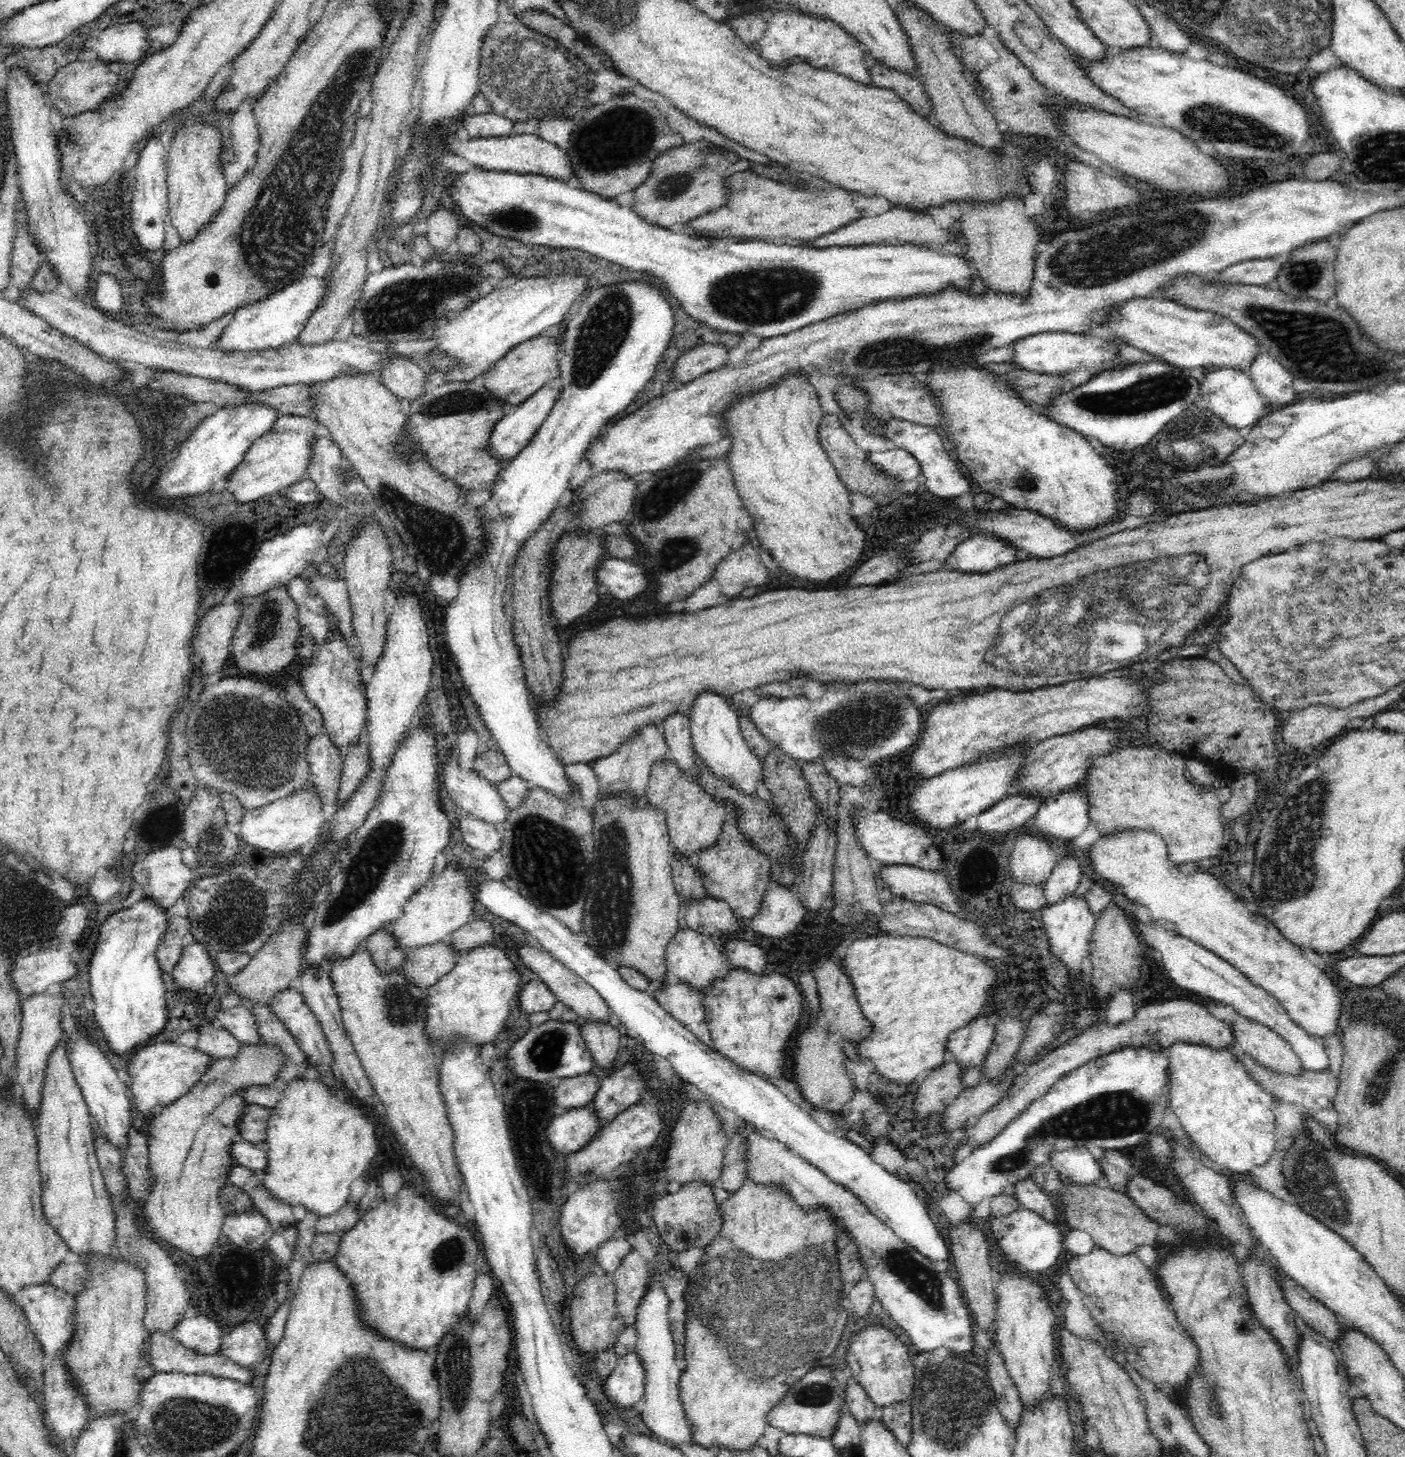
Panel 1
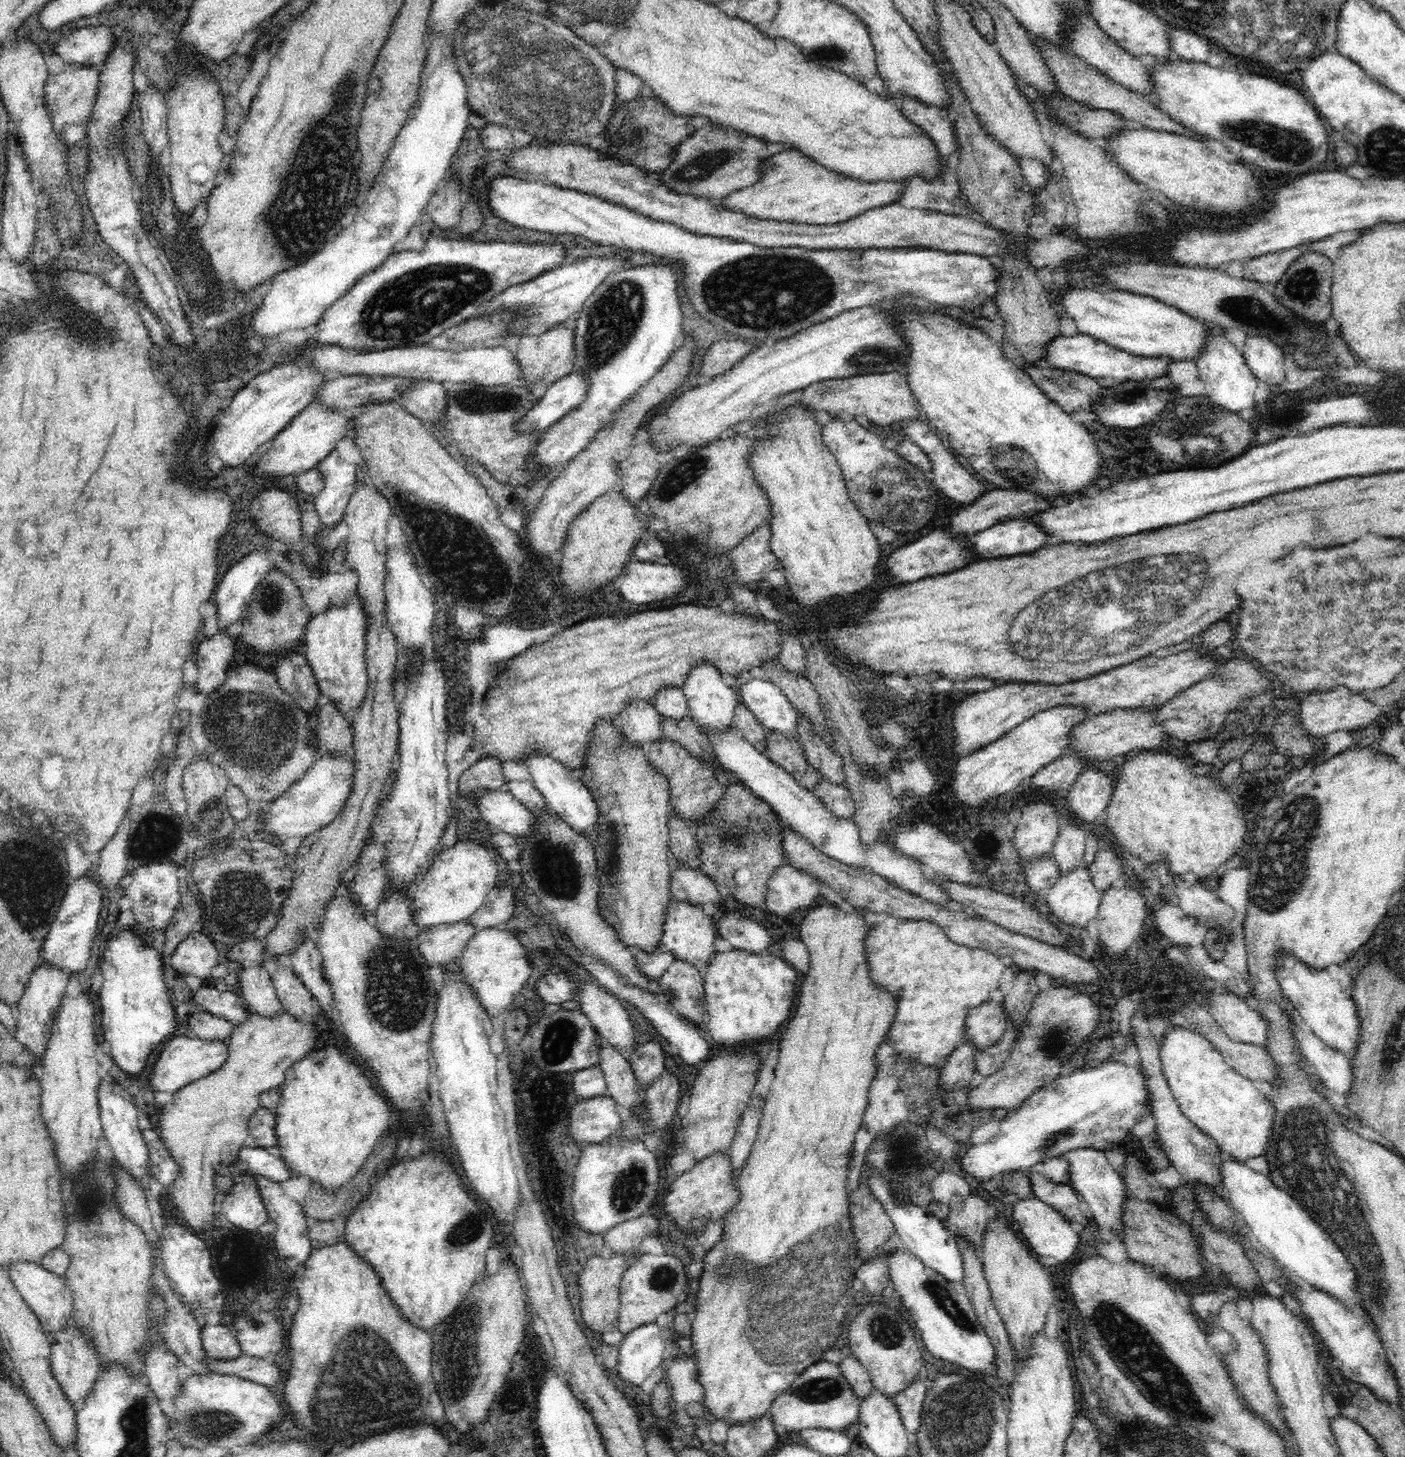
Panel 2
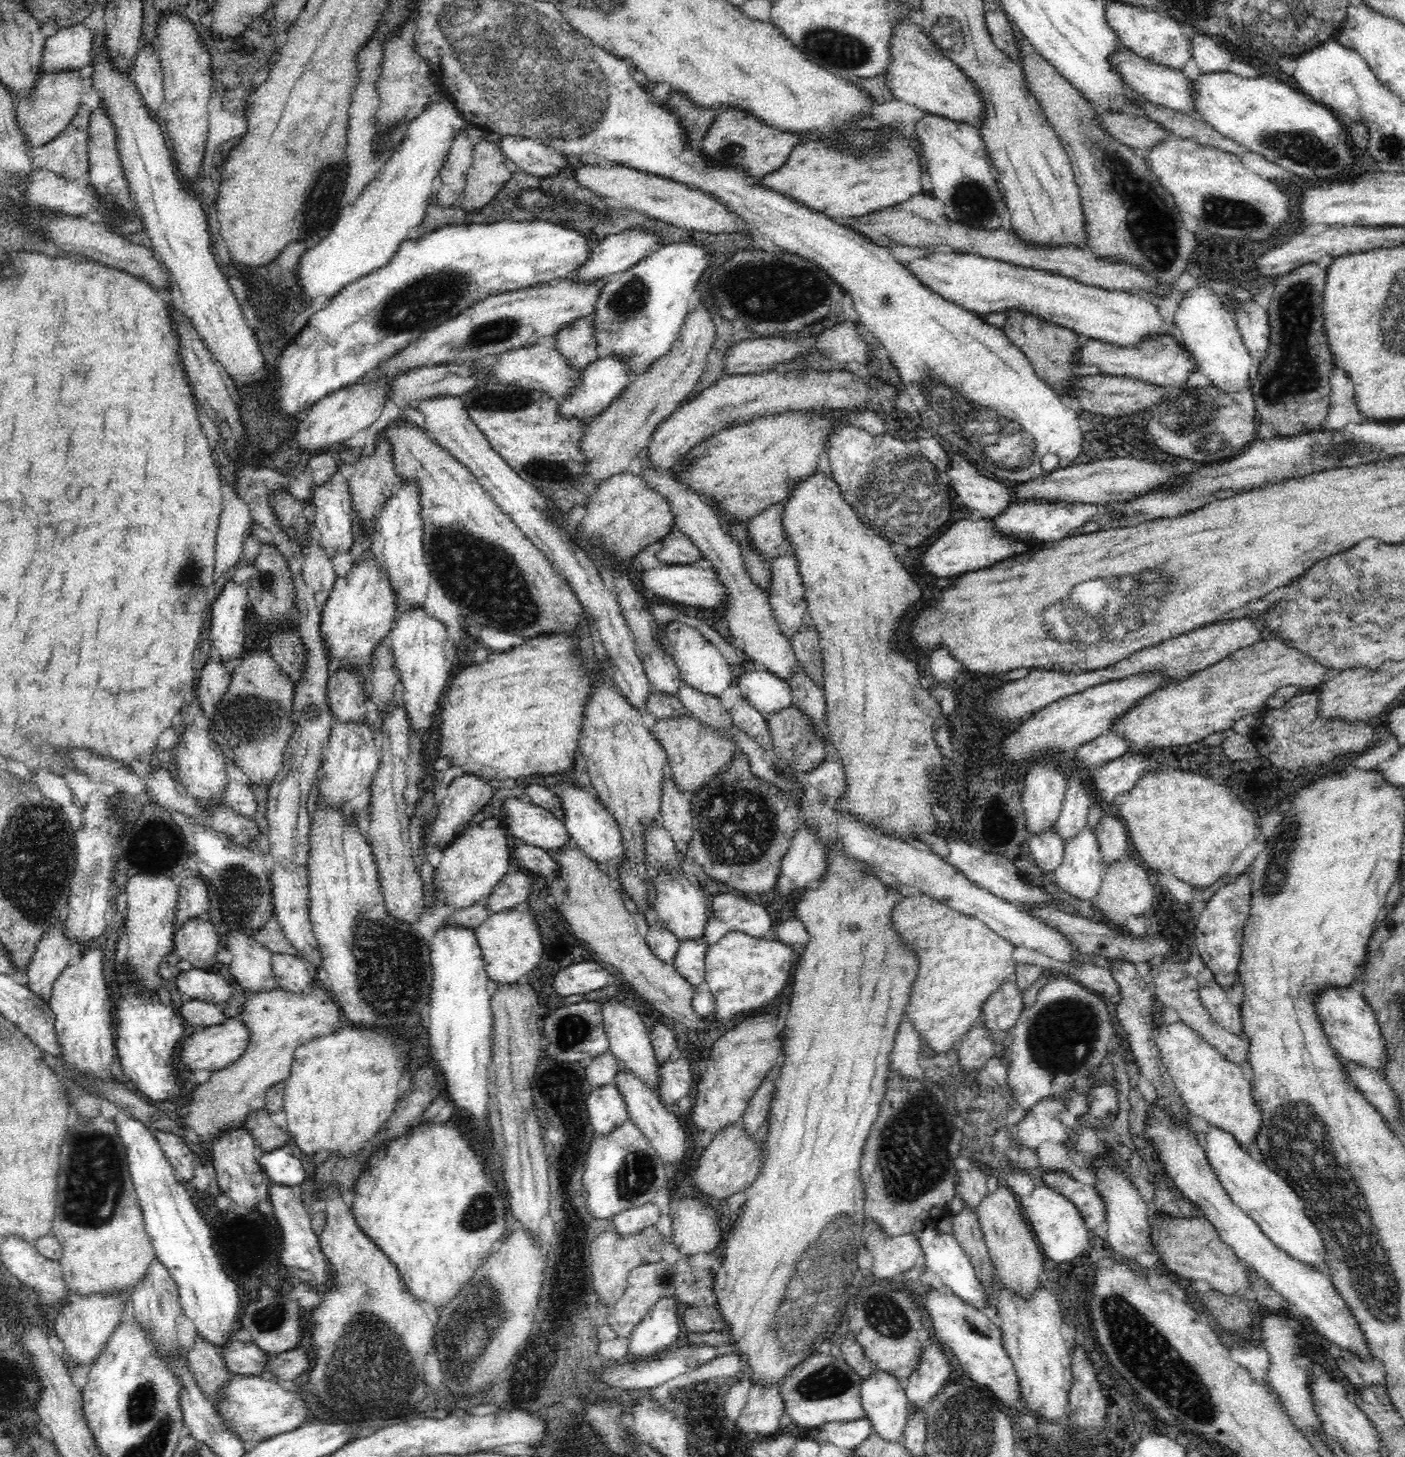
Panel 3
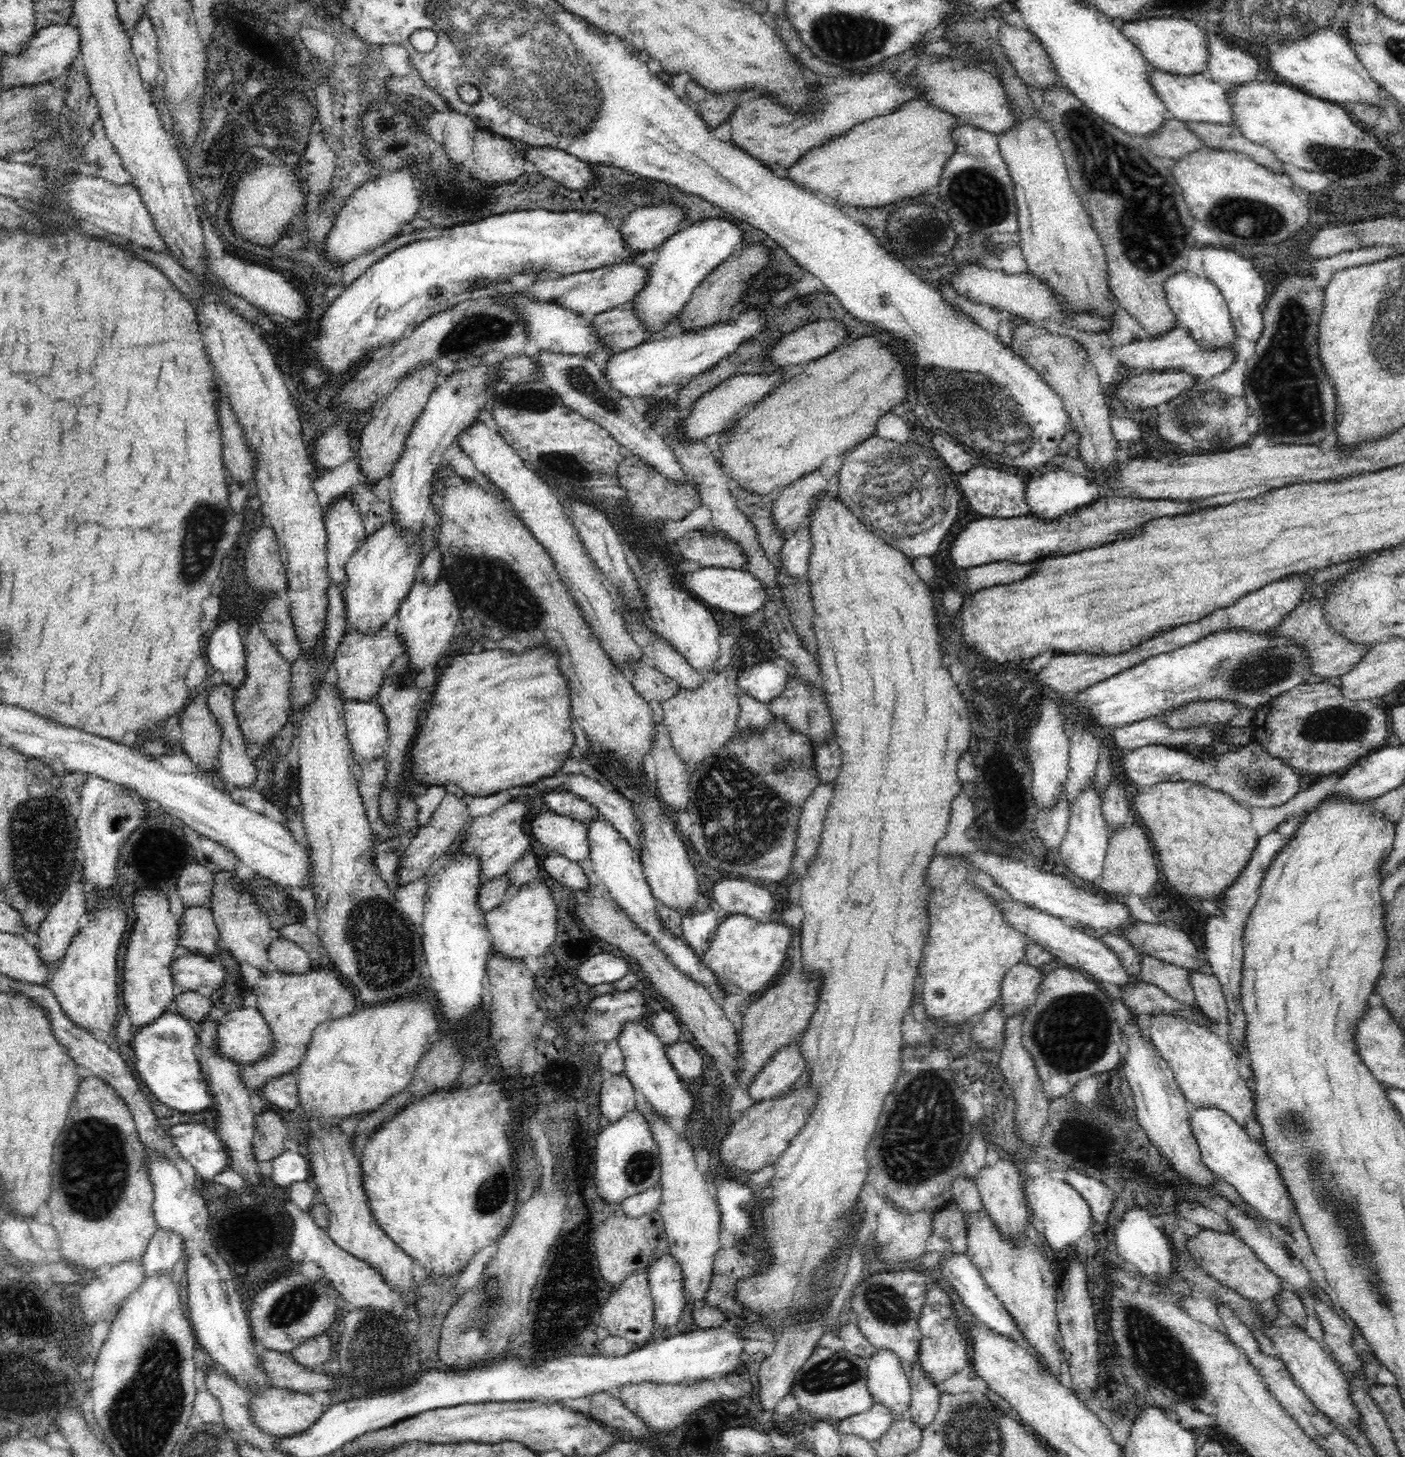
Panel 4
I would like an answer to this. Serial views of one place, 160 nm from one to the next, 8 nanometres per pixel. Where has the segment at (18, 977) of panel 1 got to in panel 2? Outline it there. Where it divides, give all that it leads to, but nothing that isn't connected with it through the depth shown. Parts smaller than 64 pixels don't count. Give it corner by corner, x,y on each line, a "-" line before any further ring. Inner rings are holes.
86,874
71,880
57,912
56,920
44,939
39,962
58,966
71,974
80,974
86,968
86,962
90,958
90,943
98,931
101,906
102,889
98,880
92,881

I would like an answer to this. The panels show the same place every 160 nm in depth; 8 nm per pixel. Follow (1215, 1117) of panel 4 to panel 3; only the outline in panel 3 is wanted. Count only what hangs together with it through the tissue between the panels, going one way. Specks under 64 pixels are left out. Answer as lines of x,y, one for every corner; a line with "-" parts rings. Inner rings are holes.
1209,1125
1206,1134
1208,1140
1206,1154
1231,1201
1252,1218
1280,1250
1289,1254
1292,1259
1308,1264
1316,1271
1327,1273
1328,1268
1318,1268
1326,1262
1324,1237
1306,1214
1304,1203
1298,1198
1294,1189
1274,1170
1270,1170
1264,1160
1252,1159
1248,1151
1240,1146
1227,1130
1220,1126

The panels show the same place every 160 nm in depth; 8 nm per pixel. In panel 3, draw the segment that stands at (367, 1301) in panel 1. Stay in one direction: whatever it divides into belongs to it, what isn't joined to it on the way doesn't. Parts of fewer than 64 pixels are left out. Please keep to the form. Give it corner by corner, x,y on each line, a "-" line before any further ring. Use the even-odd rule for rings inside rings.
456,1122
416,1126
374,1150
355,1184
352,1212
360,1230
396,1264
400,1279
414,1299
438,1309
470,1283
491,1253
490,1248
506,1236
506,1206
486,1168
486,1158
470,1144
470,1136

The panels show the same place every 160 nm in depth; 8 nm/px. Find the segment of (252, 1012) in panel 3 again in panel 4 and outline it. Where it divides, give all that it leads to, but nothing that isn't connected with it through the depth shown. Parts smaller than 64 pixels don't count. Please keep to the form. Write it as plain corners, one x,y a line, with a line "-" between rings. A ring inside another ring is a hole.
312,965
310,970
304,974
291,974
291,971
268,970
261,973
260,981
253,986
253,993
257,994
256,1008
266,1018
267,1025
271,1027
271,1037
275,1039
275,1049
262,1057
259,1061
254,1061
252,1066
243,1066
240,1070
239,1077
243,1079
243,1083
251,1090
262,1089
264,1084
282,1074
290,1072
295,1073
296,1069
302,1063
302,1059
307,1052
307,1046
311,1041
315,1028
322,1022
329,1019
340,1018
341,1015
352,1014
354,1010
360,1006
360,1002
355,993
355,987
347,982
339,971
329,970
325,967
319,969

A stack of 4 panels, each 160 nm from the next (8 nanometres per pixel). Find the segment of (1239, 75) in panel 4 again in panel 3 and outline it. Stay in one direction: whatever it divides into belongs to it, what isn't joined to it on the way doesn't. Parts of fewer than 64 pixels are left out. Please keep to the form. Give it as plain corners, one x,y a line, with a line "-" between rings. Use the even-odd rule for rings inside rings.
1194,34
1189,38
1192,60
1203,73
1226,72
1227,65
1232,60
1230,52
1216,44
1216,36

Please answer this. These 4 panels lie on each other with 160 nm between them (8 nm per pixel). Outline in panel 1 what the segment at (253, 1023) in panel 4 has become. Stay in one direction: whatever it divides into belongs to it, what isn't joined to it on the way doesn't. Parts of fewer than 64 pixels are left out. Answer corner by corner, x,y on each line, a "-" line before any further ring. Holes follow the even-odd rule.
158,1040
151,1045
138,1049
128,1063
128,1076
130,1076
130,1092
132,1092
132,1110
136,1112
157,1111
157,1109
176,1098
184,1096
200,1080
200,1077
214,1062
211,1055
198,1050
188,1050
184,1045
173,1044

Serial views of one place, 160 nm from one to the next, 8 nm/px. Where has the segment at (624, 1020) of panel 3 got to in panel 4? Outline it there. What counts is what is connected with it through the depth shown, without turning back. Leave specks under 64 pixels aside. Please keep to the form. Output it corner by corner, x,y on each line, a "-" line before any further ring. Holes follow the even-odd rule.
638,1021
624,1026
617,1036
618,1046
624,1055
624,1074
630,1079
634,1088
644,1094
651,1108
657,1116
668,1118
680,1118
686,1120
692,1112
694,1098
688,1092
688,1088
682,1084
683,1079
675,1071
674,1065
667,1057
666,1046
660,1042
656,1033
652,1033

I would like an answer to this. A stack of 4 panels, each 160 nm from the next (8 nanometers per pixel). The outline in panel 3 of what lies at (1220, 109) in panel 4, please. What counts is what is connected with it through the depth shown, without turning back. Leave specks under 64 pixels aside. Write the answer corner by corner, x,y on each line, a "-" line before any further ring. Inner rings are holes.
1116,49
1111,54
1111,60
1115,70
1123,78
1123,83
1133,92
1154,105
1166,106
1176,112
1195,111
1195,83
1182,73
1182,70
1174,70
1168,66
1159,65
1149,58
1142,58
1134,54
1130,49

